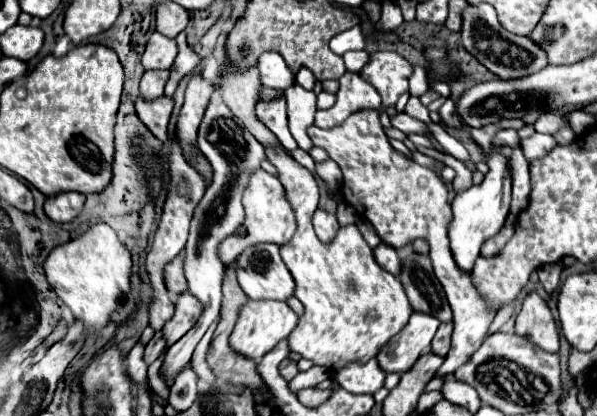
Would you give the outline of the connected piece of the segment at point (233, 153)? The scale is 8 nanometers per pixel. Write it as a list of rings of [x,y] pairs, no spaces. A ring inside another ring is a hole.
[[[213,99],[205,111],[205,117],[199,125],[199,135],[197,135],[197,147],[199,151],[207,157],[213,179],[211,185],[207,187],[203,201],[199,201],[195,215],[191,219],[191,231],[187,239],[187,259],[185,259],[185,277],[189,283],[189,291],[203,303],[203,315],[195,323],[195,327],[181,337],[175,345],[171,345],[165,353],[165,359],[161,363],[161,379],[167,381],[171,379],[183,365],[189,363],[193,349],[209,329],[209,325],[219,317],[223,293],[221,293],[221,281],[223,281],[223,263],[219,261],[219,245],[221,241],[235,233],[237,227],[243,223],[243,205],[241,205],[241,195],[243,189],[247,187],[247,181],[251,177],[251,171],[259,169],[259,163],[265,159],[265,149],[263,145],[245,129],[245,125],[227,109],[227,105],[221,99]]]

